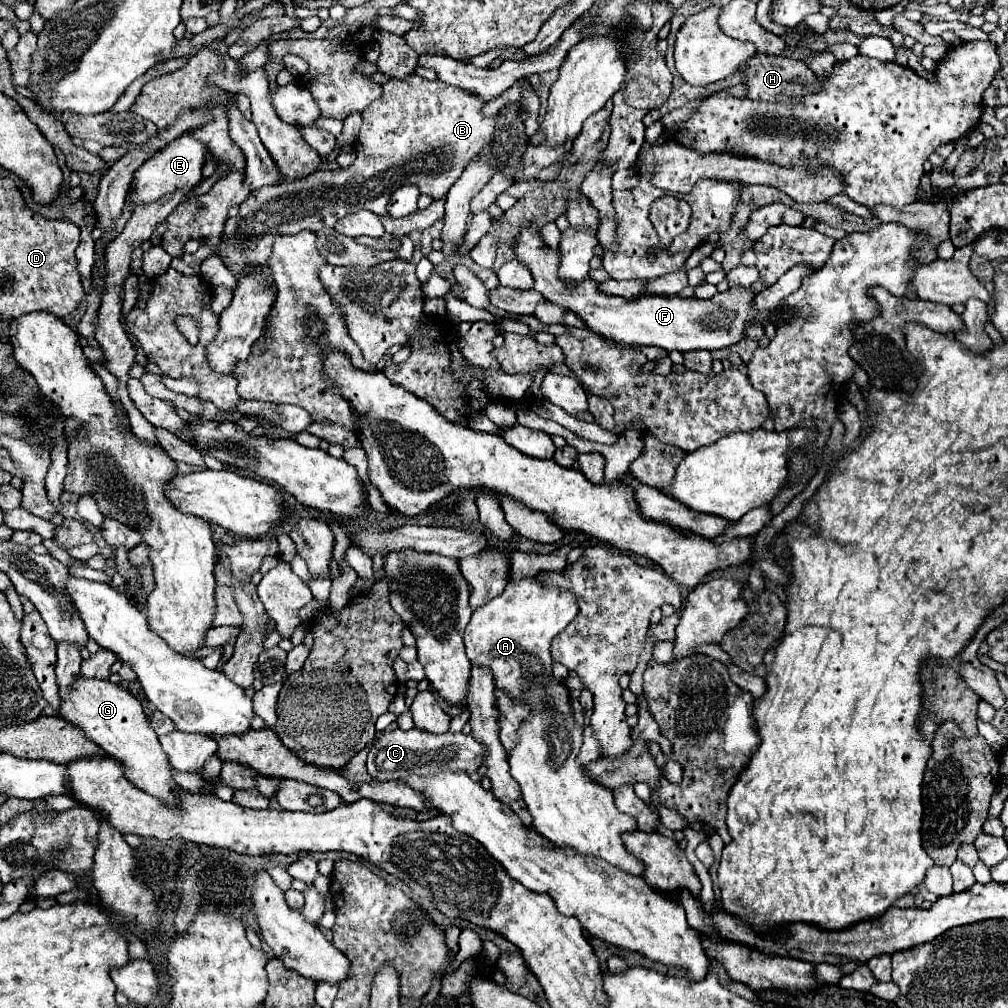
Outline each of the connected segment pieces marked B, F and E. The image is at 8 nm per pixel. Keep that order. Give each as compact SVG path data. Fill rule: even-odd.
M417 74L407 80L387 80L383 84L381 98L373 100L361 114L363 124L355 144L357 160L349 168L317 170L307 178L277 186L265 186L261 190L251 192L249 198L239 206L239 214L235 218L227 218L225 222L221 244L217 250L219 258L233 274L243 274L249 268L263 266L267 264L267 258L273 252L273 238L277 238L277 234L297 234L301 230L317 232L325 226L333 228L339 218L357 210L371 210L383 216L387 214L389 196L403 184L417 184L421 194L427 194L435 200L445 198L445 194L461 176L465 166L477 154L481 154L481 150L491 142L493 132L499 126L499 114L487 118L483 116L481 108L481 100L453 86L445 86L439 80L425 80Z
M525 226L521 230L521 236L515 244L517 258L525 262L535 278L535 290L543 294L543 298L549 298L551 302L565 306L567 310L575 312L587 326L599 336L611 338L619 344L645 344L645 346L659 346L667 352L679 350L721 350L737 344L745 338L745 326L749 320L755 320L759 324L765 322L781 322L789 316L787 310L771 310L771 312L755 312L753 310L753 298L755 292L751 288L735 286L729 288L723 294L715 294L709 300L697 300L697 298L679 298L675 296L657 296L657 294L643 294L641 298L627 300L621 296L607 296L599 292L599 284L593 280L585 280L579 286L565 284L557 276L557 264L559 264L559 250L551 250L543 244L539 232L535 228Z
M183 134L181 138L169 142L169 146L165 146L155 156L145 160L141 164L141 168L133 174L131 202L133 204L151 204L151 202L157 202L159 198L163 198L165 194L173 194L175 190L185 190L185 188L197 186L203 180L201 168L205 164L205 154L207 154L207 146L203 146L203 142L195 140L189 134Z

